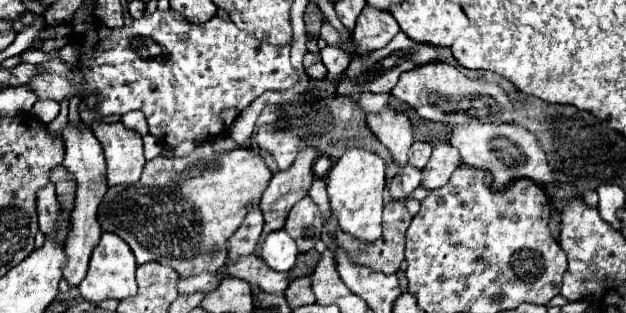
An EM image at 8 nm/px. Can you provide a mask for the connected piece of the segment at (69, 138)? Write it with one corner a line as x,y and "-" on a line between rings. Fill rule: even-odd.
67,122
65,130
63,130
63,140
67,144
67,156
65,156
63,166
69,172
75,174
75,182
77,182
75,208
73,208
73,214
71,214
71,232
69,232
67,244
65,244
67,262
63,266
63,278
69,282
71,288
75,288
85,278
87,268
89,268
91,252
93,252
95,244
99,244
99,238
103,234
103,230
97,222
97,206
101,204
101,198
105,196
109,186
105,182
105,160
103,160
101,144
95,138
95,134
91,132
91,128
87,128
85,124
79,128
79,126

